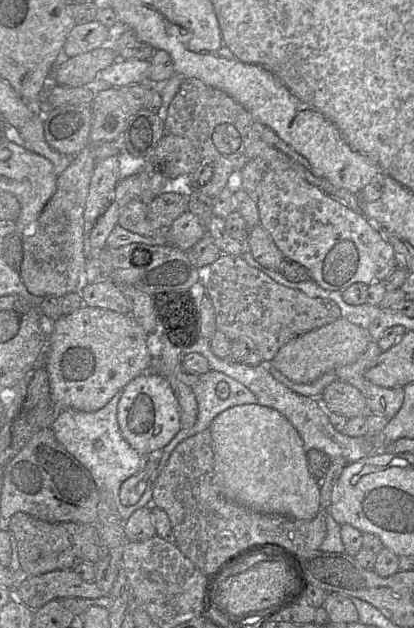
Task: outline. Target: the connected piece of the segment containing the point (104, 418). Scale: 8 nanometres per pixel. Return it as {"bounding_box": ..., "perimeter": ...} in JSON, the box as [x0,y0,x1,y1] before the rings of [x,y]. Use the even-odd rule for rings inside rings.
{"bounding_box":[51,389,153,521],"perimeter":[[[123,389],[119,390],[103,408],[94,412],[63,409],[56,413],[51,427],[57,440],[89,470],[98,491],[107,491],[112,495],[121,519],[126,521],[135,510],[151,504],[153,485],[150,485],[149,478],[145,491],[137,502],[131,505],[120,503],[119,495],[122,483],[140,472],[144,468],[145,462],[145,457],[129,445],[119,427],[117,411],[122,393]]]}

